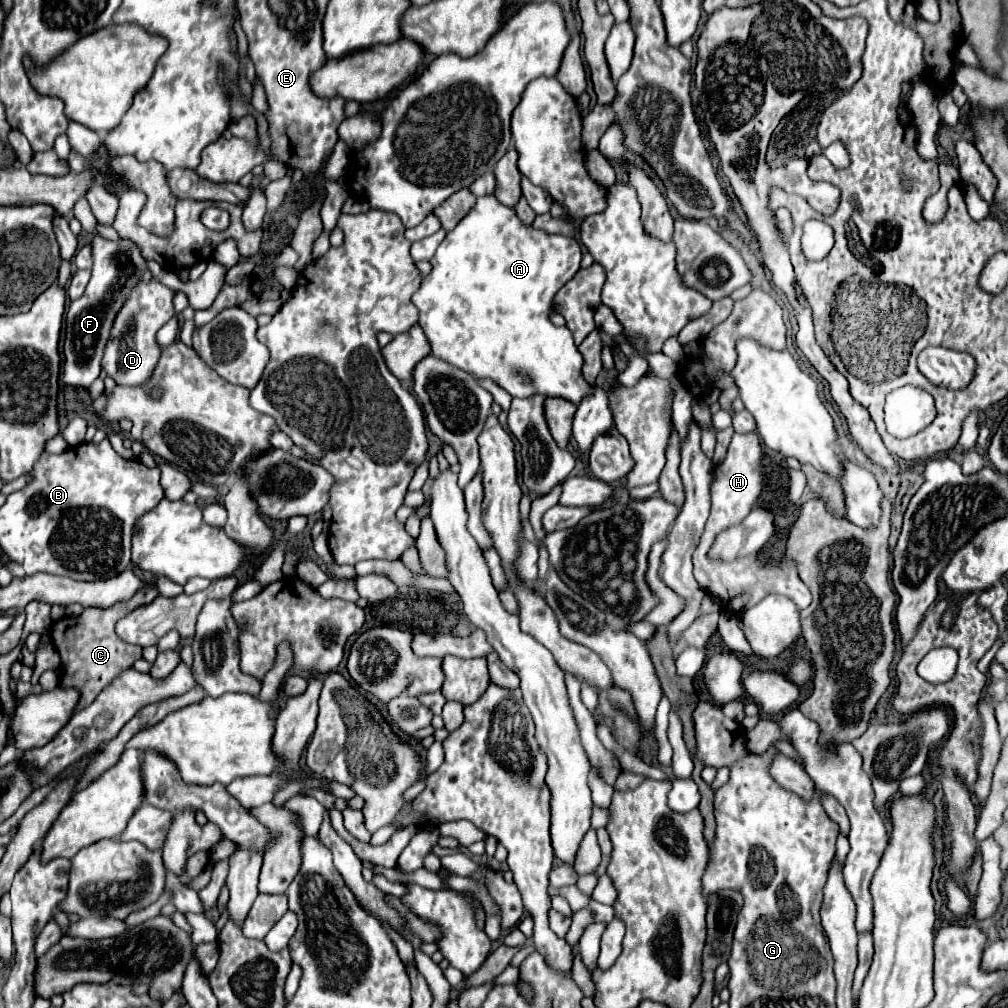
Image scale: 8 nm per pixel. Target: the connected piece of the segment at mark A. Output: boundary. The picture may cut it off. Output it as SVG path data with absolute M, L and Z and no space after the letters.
M492 194L478 198L474 208L446 234L430 260L432 272L412 296L412 302L420 310L420 326L432 344L432 354L478 380L488 378L496 382L512 398L542 394L578 404L578 400L592 392L592 386L582 378L582 354L578 352L570 330L556 328L550 320L550 310L554 294L576 276L580 260L582 252L574 238L524 226L514 208L500 204Z

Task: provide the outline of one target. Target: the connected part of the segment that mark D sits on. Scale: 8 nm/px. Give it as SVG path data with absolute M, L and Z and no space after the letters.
M150 278L148 282L140 280L138 286L134 286L134 292L130 292L130 296L126 298L126 304L114 318L114 328L110 330L110 340L102 358L102 368L116 384L138 388L150 382L150 376L154 374L154 368L158 364L158 356L162 354L156 334L162 324L166 324L174 316L174 294L176 292L172 288L164 286L156 278Z

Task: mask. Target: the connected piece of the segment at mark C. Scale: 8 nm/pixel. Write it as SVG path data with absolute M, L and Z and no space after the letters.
M146 586L146 588L142 588L142 592L136 592L126 602L118 602L110 608L90 606L90 608L84 608L84 612L78 618L64 618L64 620L58 620L52 624L50 636L52 636L56 650L60 652L62 668L64 668L64 674L60 678L60 686L80 688L82 698L78 702L78 710L90 706L90 702L96 700L100 690L104 690L122 670L132 668L132 664L138 658L142 658L142 648L134 646L134 644L126 644L114 632L114 624L122 616L126 616L126 612L132 612L134 608L152 602L156 596L158 596L158 590Z

